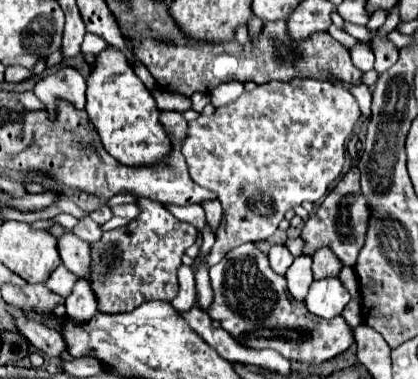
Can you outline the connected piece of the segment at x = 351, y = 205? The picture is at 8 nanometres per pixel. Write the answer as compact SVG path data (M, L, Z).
M353 167L347 175L343 175L343 179L335 185L335 189L323 199L323 203L317 207L315 213L309 215L309 219L305 221L303 229L301 229L301 239L303 239L303 255L313 257L315 249L321 247L329 247L337 259L341 261L343 267L353 267L357 261L357 255L365 243L365 235L367 235L367 225L369 225L369 203L361 193L359 187L359 169Z

